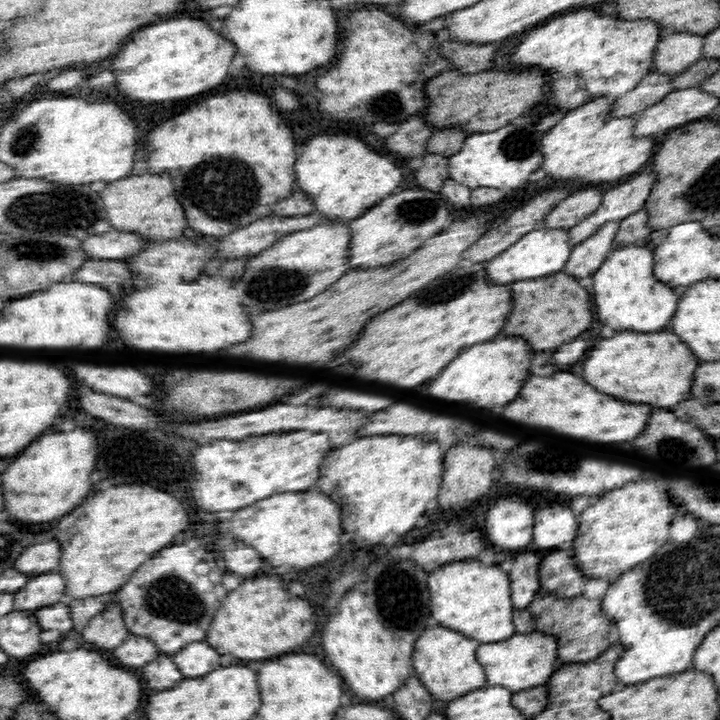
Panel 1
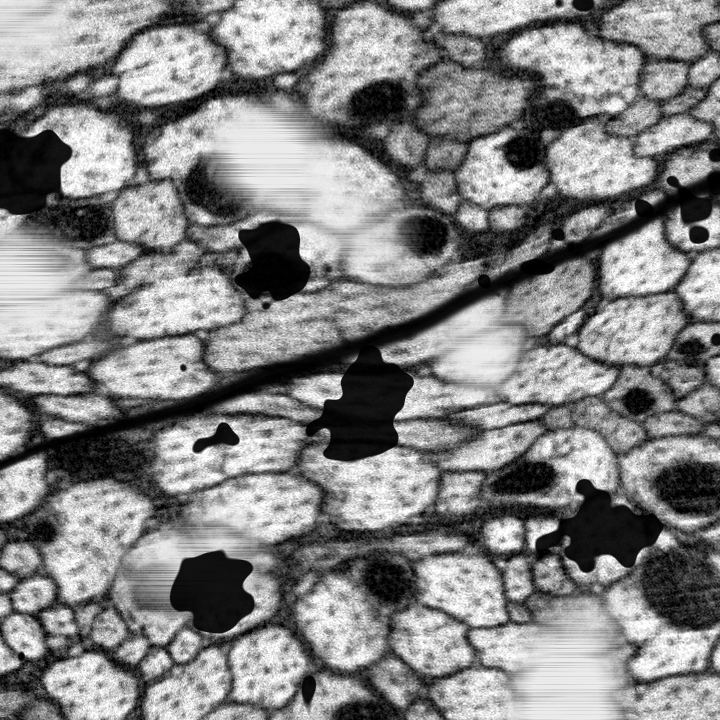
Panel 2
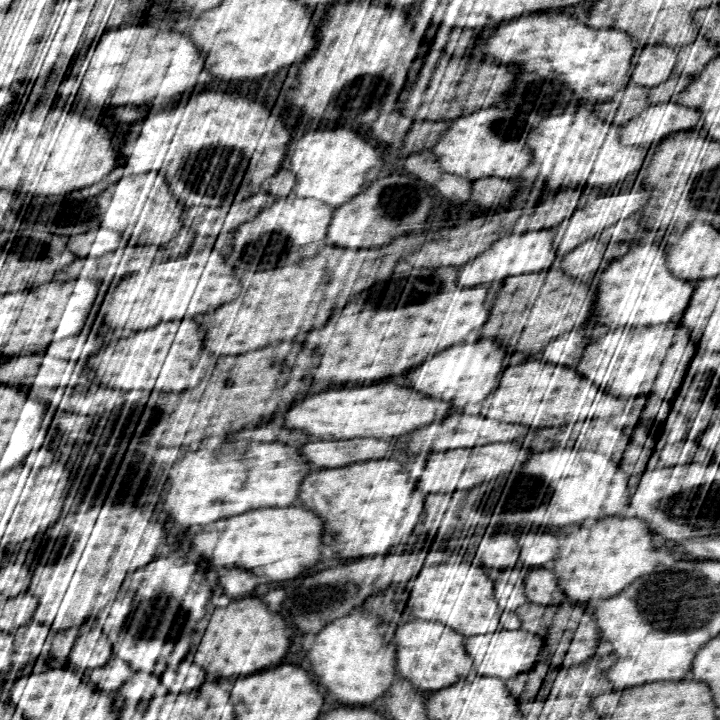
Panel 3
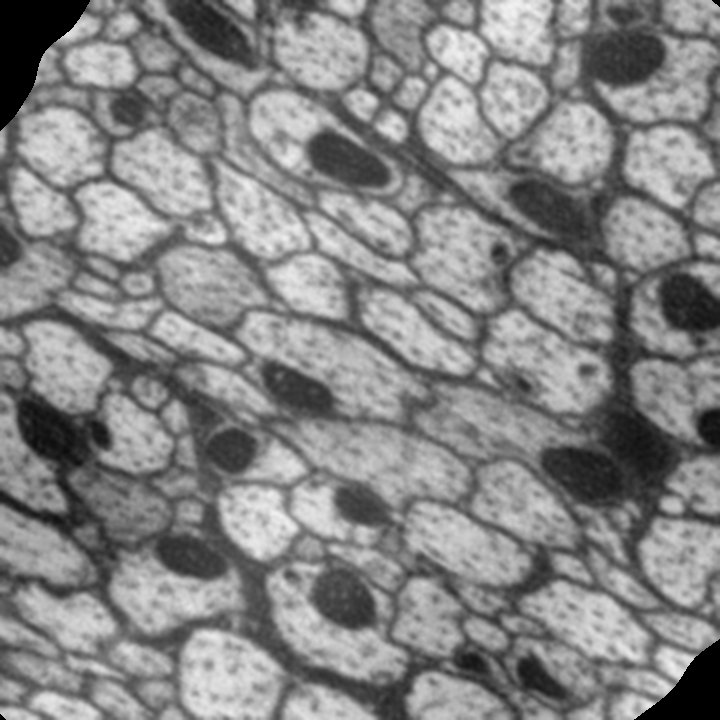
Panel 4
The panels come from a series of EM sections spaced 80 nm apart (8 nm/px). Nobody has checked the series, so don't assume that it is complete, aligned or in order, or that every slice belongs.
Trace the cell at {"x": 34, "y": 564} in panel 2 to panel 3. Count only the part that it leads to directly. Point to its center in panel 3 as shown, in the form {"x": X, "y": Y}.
{"x": 11, "y": 581}

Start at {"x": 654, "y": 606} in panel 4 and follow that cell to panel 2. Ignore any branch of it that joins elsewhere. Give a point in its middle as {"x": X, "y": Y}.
{"x": 38, "y": 380}

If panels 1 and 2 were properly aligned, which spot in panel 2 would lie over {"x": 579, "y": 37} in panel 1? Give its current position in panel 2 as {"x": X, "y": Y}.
{"x": 576, "y": 46}

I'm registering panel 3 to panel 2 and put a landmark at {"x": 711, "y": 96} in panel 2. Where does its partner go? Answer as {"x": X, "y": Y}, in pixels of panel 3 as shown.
{"x": 708, "y": 76}

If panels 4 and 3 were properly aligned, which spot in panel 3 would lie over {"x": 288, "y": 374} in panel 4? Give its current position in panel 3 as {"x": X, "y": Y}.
{"x": 404, "y": 301}

